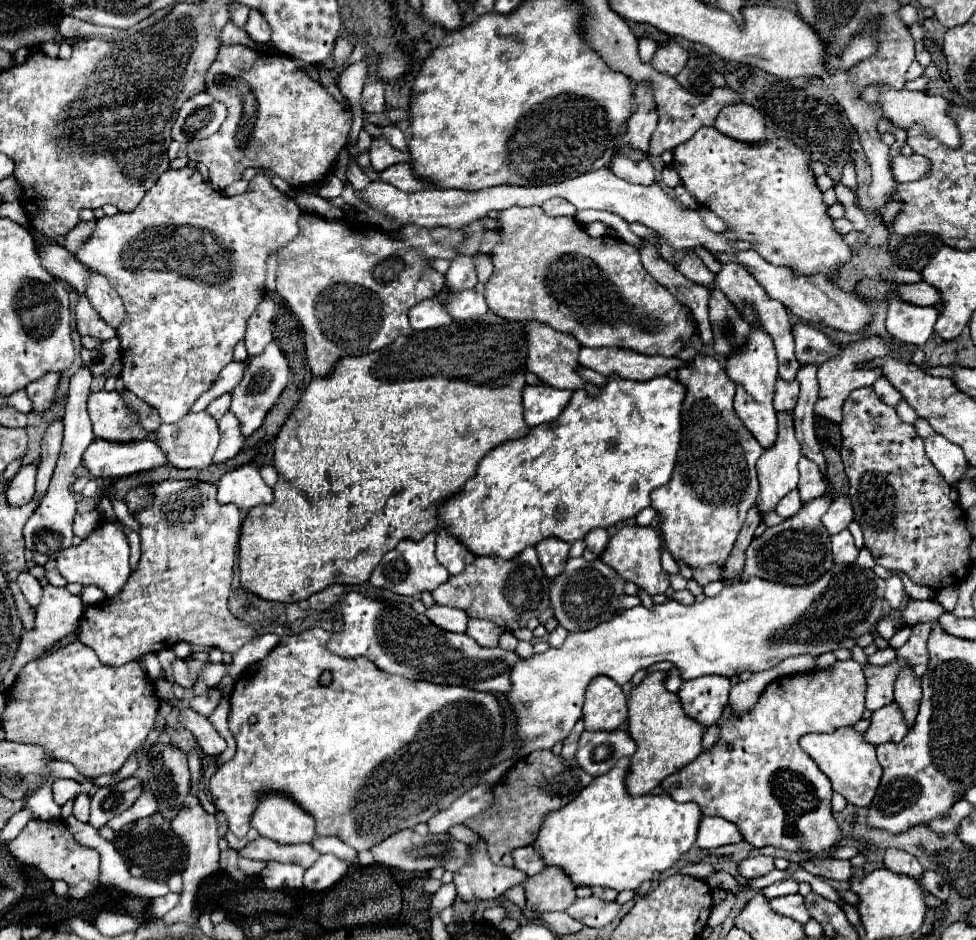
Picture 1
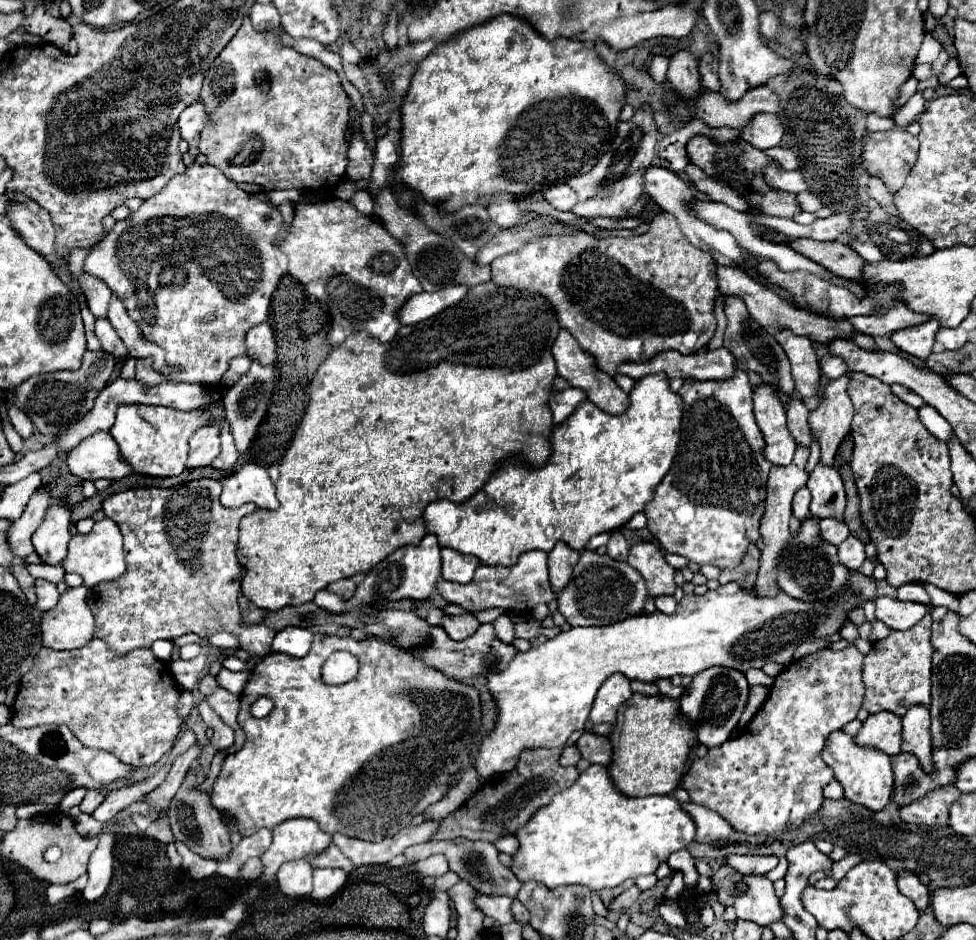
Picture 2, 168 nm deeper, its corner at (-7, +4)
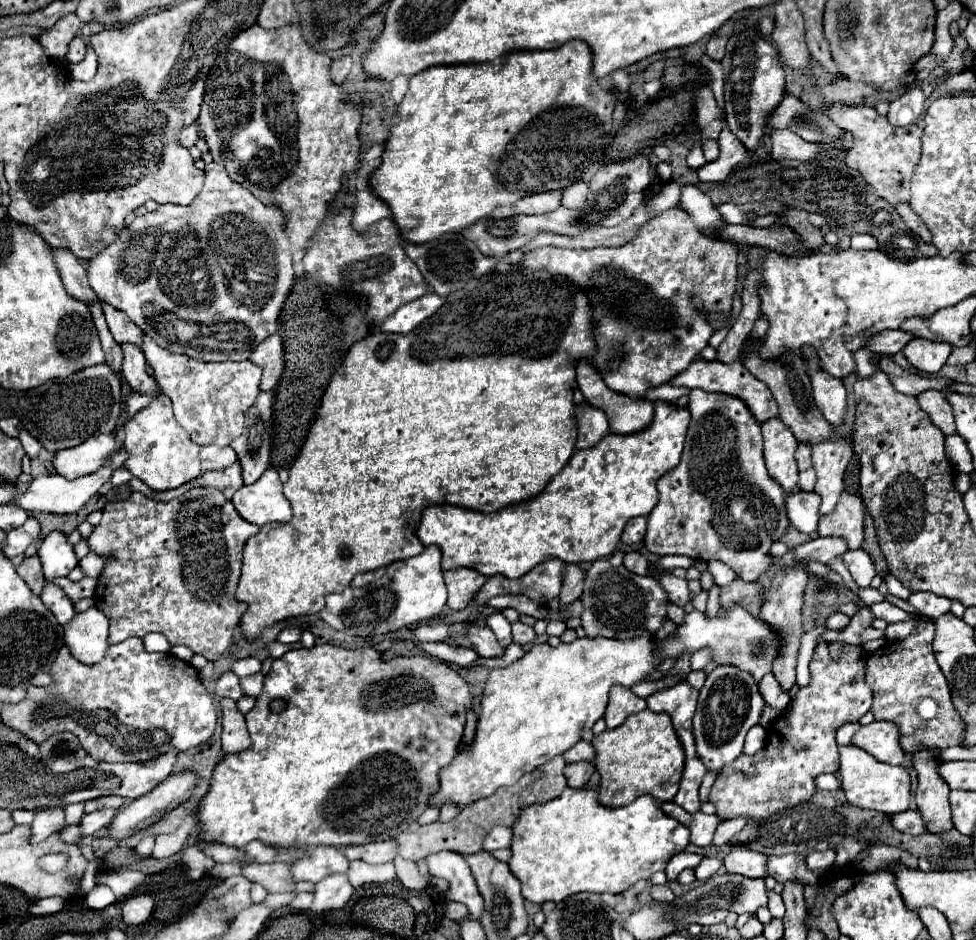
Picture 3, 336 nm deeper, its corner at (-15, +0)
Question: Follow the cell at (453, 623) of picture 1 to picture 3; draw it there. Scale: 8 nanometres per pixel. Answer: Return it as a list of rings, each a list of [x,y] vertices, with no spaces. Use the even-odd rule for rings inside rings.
[[[469,627],[469,641],[481,657],[501,657],[505,653],[505,647],[499,645],[495,633],[487,627]]]

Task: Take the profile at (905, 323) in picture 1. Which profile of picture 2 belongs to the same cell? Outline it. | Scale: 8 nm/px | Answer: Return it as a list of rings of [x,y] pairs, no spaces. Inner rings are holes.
[[[929,317],[921,325],[899,329],[899,331],[891,333],[891,341],[901,351],[905,351],[909,355],[915,355],[919,359],[927,359],[927,355],[931,353],[933,343],[935,343],[937,329],[939,329],[939,319],[937,317]]]

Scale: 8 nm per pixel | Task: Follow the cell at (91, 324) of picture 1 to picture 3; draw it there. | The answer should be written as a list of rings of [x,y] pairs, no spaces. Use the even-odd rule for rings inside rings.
[[[123,345],[121,349],[125,353],[123,377],[127,379],[131,389],[137,393],[143,393],[143,395],[159,395],[161,393],[159,385],[155,383],[153,377],[147,375],[147,361],[145,361],[143,353],[131,345]]]

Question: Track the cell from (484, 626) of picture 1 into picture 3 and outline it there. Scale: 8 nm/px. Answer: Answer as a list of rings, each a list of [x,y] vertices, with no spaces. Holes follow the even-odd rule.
[[[521,621],[513,623],[513,641],[515,641],[515,643],[519,643],[519,645],[527,645],[527,643],[531,643],[533,639],[535,639],[535,631],[533,631],[533,627],[529,627],[529,625],[521,623]]]

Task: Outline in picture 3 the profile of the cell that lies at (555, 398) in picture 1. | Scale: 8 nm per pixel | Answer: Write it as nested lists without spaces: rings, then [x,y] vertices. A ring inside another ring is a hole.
[[[589,403],[577,407],[577,427],[577,449],[595,447],[609,433],[609,421],[605,413],[597,407],[591,407]]]

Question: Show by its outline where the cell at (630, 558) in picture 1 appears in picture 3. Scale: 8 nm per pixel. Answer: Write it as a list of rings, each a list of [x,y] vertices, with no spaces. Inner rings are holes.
[[[665,573],[659,577],[659,583],[663,583],[663,589],[669,593],[669,601],[673,605],[685,607],[689,603],[689,589],[687,589],[687,579],[679,579],[671,573]]]

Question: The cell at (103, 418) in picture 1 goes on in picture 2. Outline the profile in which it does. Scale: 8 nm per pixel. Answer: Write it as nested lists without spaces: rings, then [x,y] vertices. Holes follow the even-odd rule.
[[[119,405],[115,413],[115,423],[109,433],[117,441],[121,457],[133,465],[135,473],[153,477],[181,475],[185,471],[185,459],[189,449],[187,443],[201,425],[209,425],[213,421],[211,411],[213,405],[199,407],[189,413],[151,405]]]

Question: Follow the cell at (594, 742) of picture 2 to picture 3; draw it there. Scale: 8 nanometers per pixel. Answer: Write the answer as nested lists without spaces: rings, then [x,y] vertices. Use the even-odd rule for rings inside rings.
[[[577,741],[567,753],[563,753],[563,759],[567,763],[577,763],[577,761],[591,761],[595,759],[595,749],[587,741]]]

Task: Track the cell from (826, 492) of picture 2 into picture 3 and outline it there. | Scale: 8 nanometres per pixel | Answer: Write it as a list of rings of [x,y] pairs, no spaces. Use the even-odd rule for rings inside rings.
[[[843,493],[835,513],[819,519],[817,533],[821,537],[841,537],[849,549],[861,549],[863,543],[863,501],[851,493]]]

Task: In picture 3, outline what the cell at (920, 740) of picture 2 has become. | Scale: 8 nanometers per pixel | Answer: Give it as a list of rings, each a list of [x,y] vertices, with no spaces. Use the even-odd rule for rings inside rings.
[[[919,751],[913,755],[911,763],[917,769],[917,807],[923,813],[923,821],[929,833],[945,833],[953,829],[951,809],[949,809],[949,785],[939,777],[939,761],[935,759],[939,751]]]

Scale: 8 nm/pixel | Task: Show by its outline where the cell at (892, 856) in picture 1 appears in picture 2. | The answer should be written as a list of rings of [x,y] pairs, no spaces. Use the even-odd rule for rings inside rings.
[[[901,869],[901,871],[897,871],[897,883],[899,883],[899,891],[903,895],[911,897],[919,911],[925,911],[925,907],[929,903],[929,891],[919,881],[919,877],[911,869]]]

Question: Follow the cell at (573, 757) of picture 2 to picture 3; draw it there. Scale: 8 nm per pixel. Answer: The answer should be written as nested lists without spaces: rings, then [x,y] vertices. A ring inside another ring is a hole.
[[[579,761],[579,763],[569,763],[565,767],[565,777],[567,777],[567,785],[573,789],[579,789],[587,783],[587,779],[593,775],[595,767],[593,763],[587,761]]]

